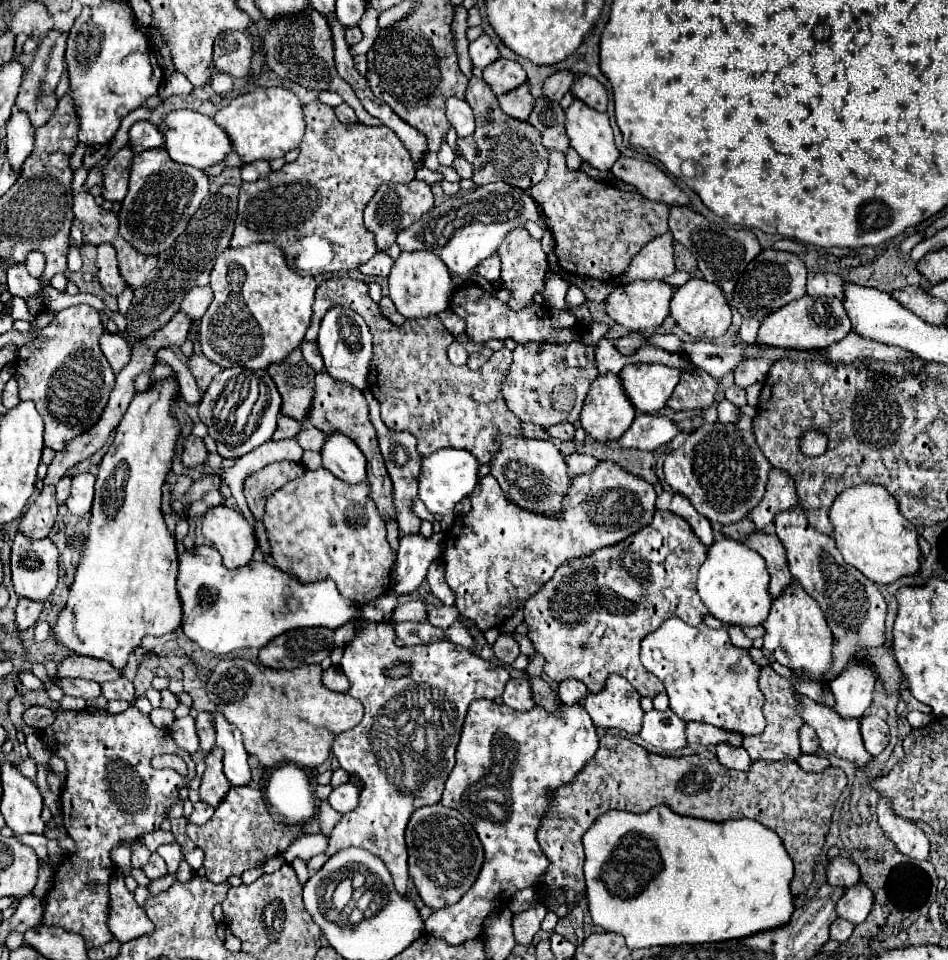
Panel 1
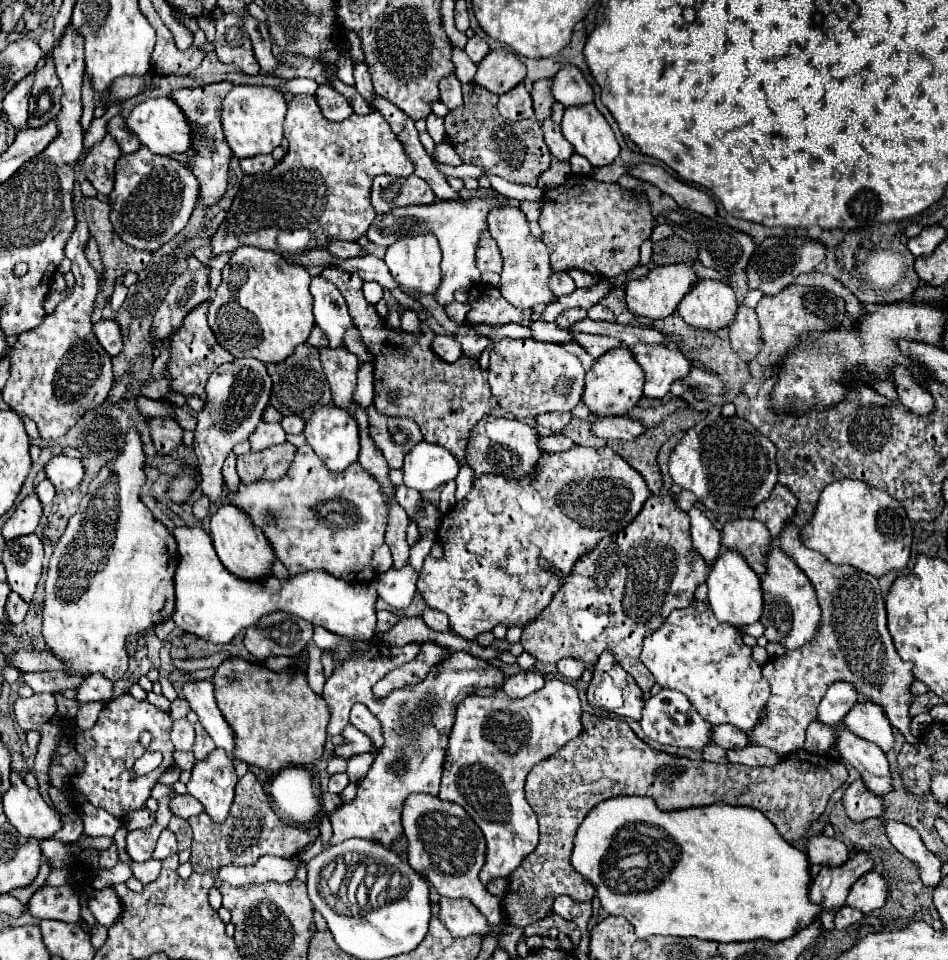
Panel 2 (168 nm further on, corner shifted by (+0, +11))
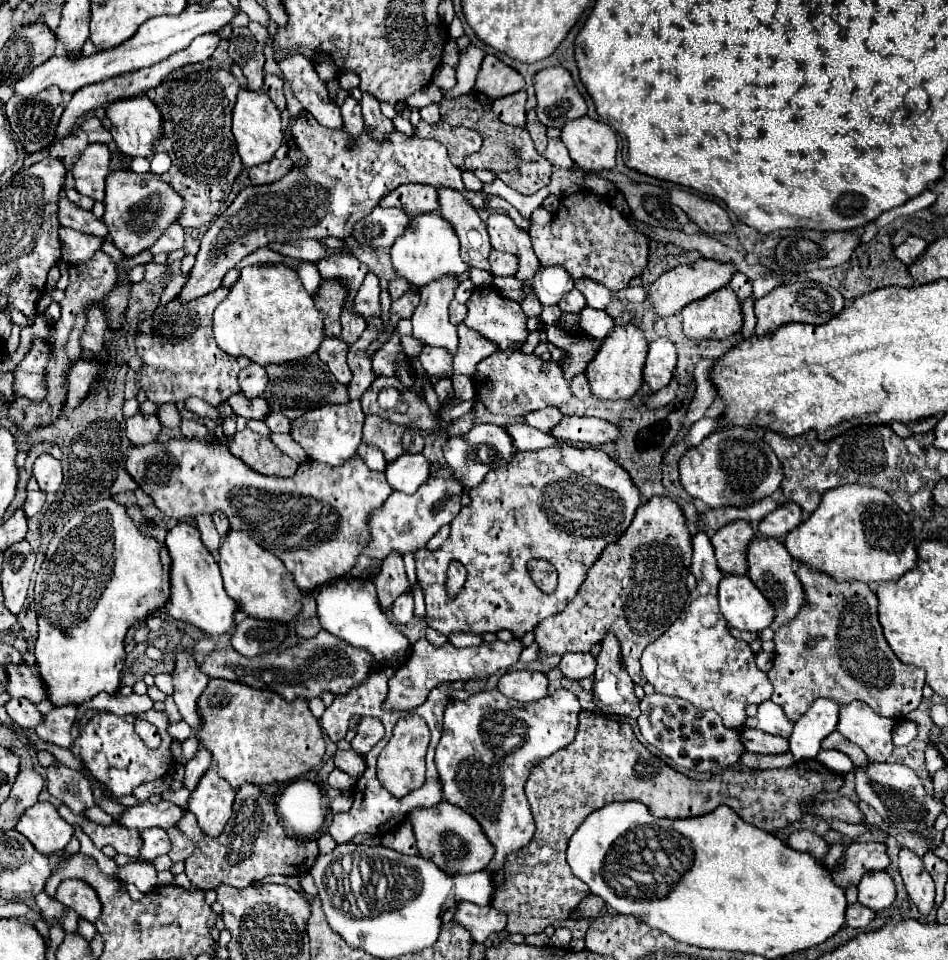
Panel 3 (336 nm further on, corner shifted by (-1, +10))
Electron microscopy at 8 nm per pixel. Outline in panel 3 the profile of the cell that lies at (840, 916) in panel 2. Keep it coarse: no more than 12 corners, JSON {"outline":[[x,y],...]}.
{"outline":[[853,904],[845,910],[845,926],[863,928],[875,912]]}

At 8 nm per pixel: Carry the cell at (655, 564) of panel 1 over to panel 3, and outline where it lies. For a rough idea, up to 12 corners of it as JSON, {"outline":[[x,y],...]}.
{"outline":[[667,496],[637,508],[577,598],[537,624],[539,654],[611,632],[641,652],[689,596],[691,534]]}

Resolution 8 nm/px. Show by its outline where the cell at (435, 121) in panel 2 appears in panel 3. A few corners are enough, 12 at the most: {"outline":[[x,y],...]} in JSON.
{"outline":[[437,104],[421,108],[419,114],[425,122],[441,122]]}

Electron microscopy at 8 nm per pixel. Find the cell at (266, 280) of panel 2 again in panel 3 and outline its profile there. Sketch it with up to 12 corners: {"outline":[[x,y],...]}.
{"outline":[[245,266],[213,312],[221,350],[301,360],[323,312],[295,268]]}

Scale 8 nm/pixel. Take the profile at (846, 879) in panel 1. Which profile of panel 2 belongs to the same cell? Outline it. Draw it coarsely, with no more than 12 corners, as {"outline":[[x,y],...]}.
{"outline":[[814,835],[806,841],[812,865],[838,867],[850,851],[836,837]]}

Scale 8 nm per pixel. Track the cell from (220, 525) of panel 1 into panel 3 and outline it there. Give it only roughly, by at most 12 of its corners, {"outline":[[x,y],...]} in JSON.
{"outline":[[243,530],[217,552],[225,590],[253,618],[291,622],[301,592]]}

